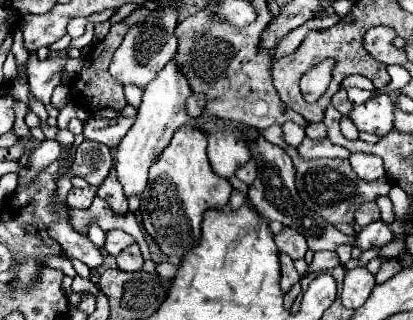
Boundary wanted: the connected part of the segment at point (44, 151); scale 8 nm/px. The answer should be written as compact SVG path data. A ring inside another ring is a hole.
M46 140L42 142L38 148L32 150L26 166L22 166L20 170L20 182L26 182L26 180L32 180L36 178L36 172L44 166L44 164L50 164L52 160L56 160L56 156L60 156L60 148L62 144L58 144L56 140Z

